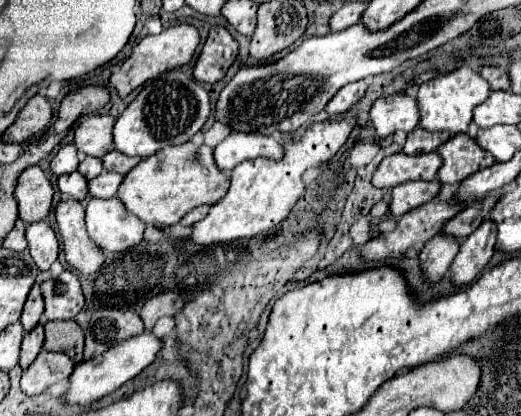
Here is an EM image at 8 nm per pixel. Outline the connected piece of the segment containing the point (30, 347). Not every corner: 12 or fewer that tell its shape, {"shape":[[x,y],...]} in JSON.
{"shape":[[44,324],[32,328],[22,342],[20,366],[34,362],[44,344]]}

